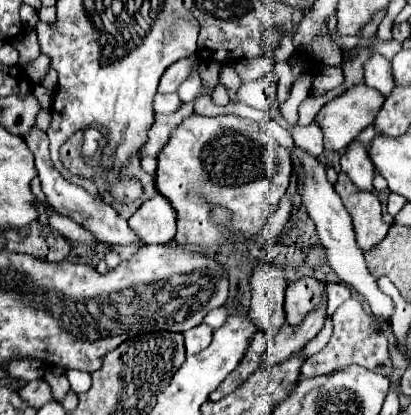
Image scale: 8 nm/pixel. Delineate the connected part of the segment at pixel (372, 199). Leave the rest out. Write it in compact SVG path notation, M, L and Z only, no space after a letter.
M344 172L338 174L334 188L340 194L348 214L352 216L358 246L362 250L374 248L374 244L378 244L378 240L382 240L390 230L390 224L382 222L382 208L378 196L374 192L362 192L354 188L352 180Z

